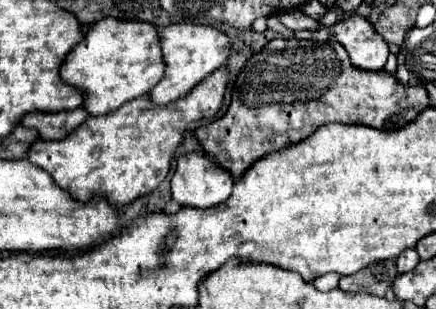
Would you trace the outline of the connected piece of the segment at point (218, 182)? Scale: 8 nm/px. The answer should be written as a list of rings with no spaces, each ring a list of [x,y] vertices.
[[[186,153],[178,157],[172,175],[172,197],[184,207],[214,207],[224,203],[232,193],[234,179],[206,155]]]

